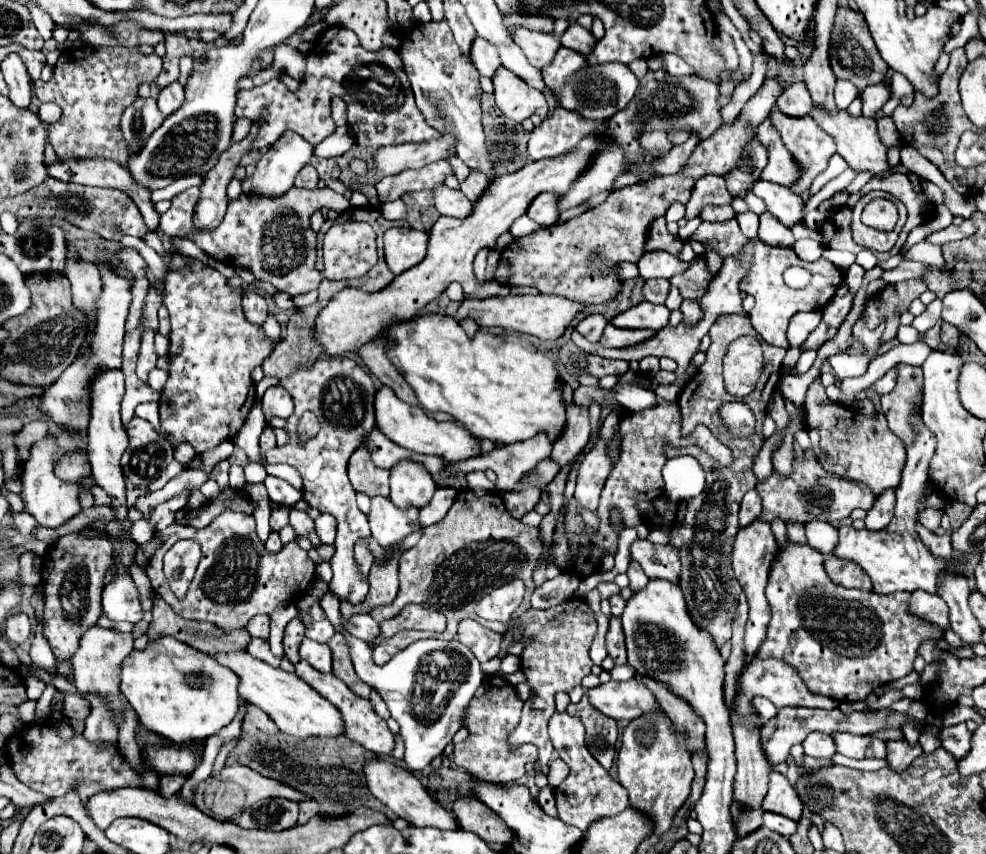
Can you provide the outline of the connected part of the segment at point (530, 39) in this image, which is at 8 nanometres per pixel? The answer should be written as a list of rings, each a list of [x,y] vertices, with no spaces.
[[[527,28],[515,30],[515,42],[535,68],[545,68],[545,64],[553,60],[553,52],[557,52],[557,48],[561,46],[553,34],[533,32]]]

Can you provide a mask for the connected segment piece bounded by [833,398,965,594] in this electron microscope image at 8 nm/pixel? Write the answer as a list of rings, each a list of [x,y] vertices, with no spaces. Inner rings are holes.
[[[921,398],[915,400],[915,408],[911,414],[911,424],[913,424],[913,432],[915,432],[915,440],[913,444],[907,446],[907,464],[903,470],[903,478],[901,484],[897,488],[897,504],[895,504],[895,516],[891,520],[891,524],[887,526],[887,530],[881,532],[867,532],[867,530],[855,530],[852,525],[841,526],[839,528],[839,544],[833,550],[833,556],[839,558],[849,558],[849,560],[857,560],[863,570],[871,576],[873,582],[873,590],[879,594],[891,594],[897,590],[903,592],[915,592],[915,590],[923,590],[929,594],[937,594],[937,586],[939,586],[939,576],[941,572],[949,570],[955,574],[963,574],[963,564],[965,558],[939,558],[933,556],[929,552],[929,548],[919,540],[917,532],[915,532],[915,522],[913,516],[917,512],[917,502],[923,496],[923,488],[927,484],[927,466],[929,460],[935,452],[935,440],[933,434],[925,428],[925,424],[921,422]]]

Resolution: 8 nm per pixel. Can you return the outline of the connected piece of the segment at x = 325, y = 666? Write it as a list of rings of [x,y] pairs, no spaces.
[[[303,638],[301,648],[299,648],[299,656],[303,660],[307,660],[315,670],[331,672],[331,650],[327,644],[319,644],[315,640]]]

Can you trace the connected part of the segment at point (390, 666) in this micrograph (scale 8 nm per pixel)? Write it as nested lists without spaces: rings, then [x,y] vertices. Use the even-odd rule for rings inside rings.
[[[327,592],[321,598],[321,608],[325,610],[329,622],[337,632],[341,632],[351,648],[351,660],[357,676],[375,688],[385,704],[389,706],[391,718],[395,718],[401,726],[401,738],[405,742],[405,764],[411,772],[425,770],[435,756],[443,752],[443,748],[453,740],[455,732],[461,728],[461,718],[465,708],[469,706],[475,690],[483,682],[483,670],[479,660],[473,656],[465,644],[457,640],[417,640],[405,650],[397,652],[393,660],[385,666],[375,666],[371,660],[371,648],[363,640],[349,636],[343,626],[343,618],[339,612],[339,600]],[[461,648],[461,652],[457,652]]]

